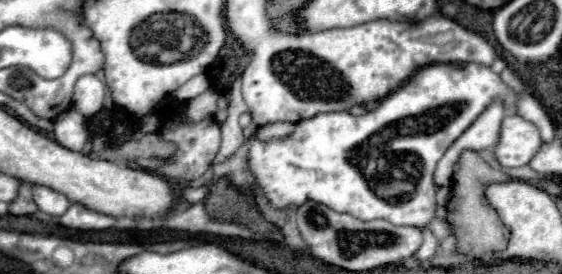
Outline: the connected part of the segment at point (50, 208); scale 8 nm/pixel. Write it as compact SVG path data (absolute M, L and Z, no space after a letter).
M32 186L32 192L38 210L50 216L62 216L70 208L70 200L64 194L58 194L46 186Z

